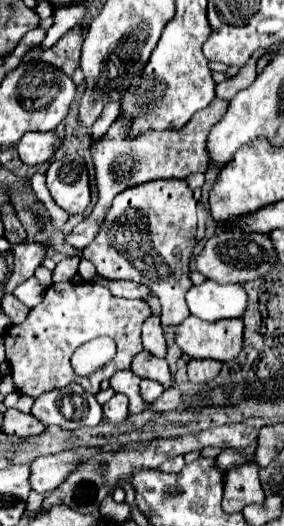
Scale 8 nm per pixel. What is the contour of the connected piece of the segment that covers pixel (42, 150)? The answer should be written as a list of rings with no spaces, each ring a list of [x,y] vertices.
[[[27,132],[17,144],[19,158],[27,166],[39,166],[47,162],[57,148],[59,136],[53,132]]]

